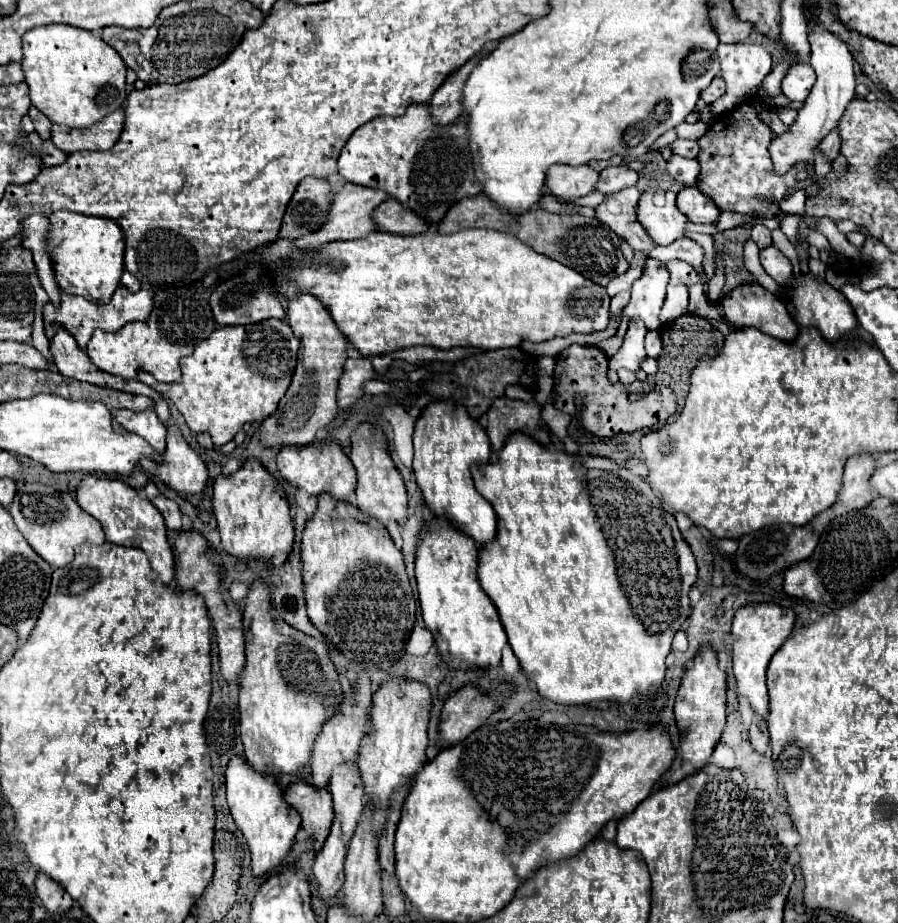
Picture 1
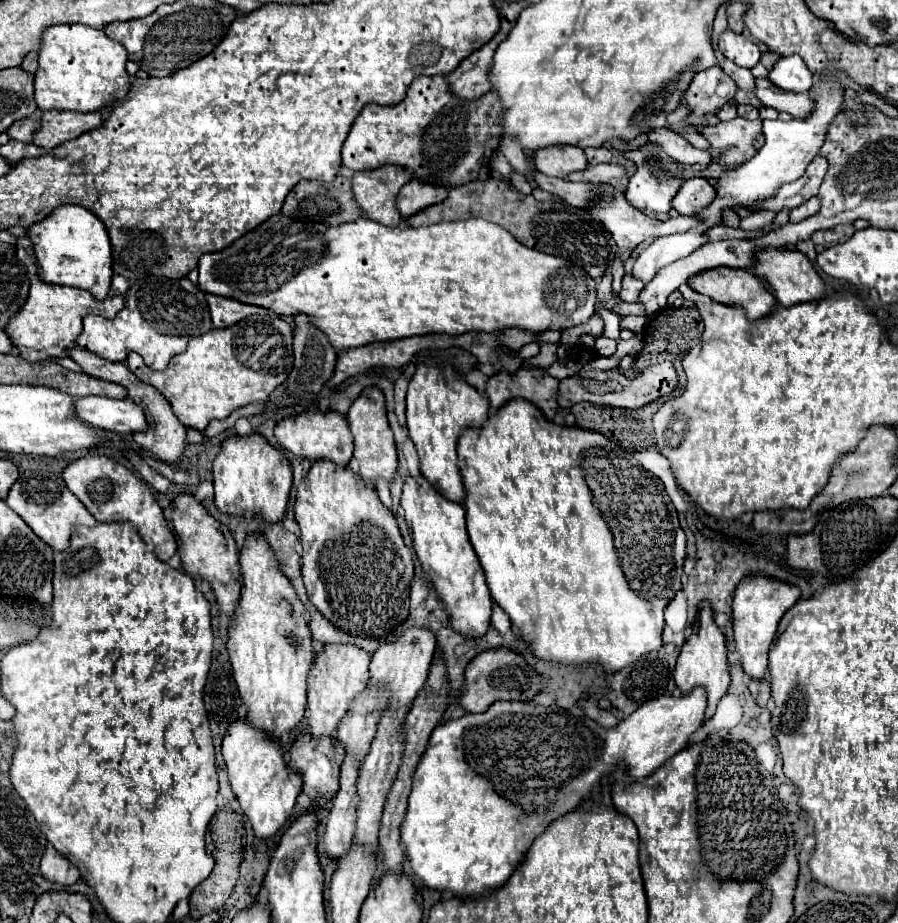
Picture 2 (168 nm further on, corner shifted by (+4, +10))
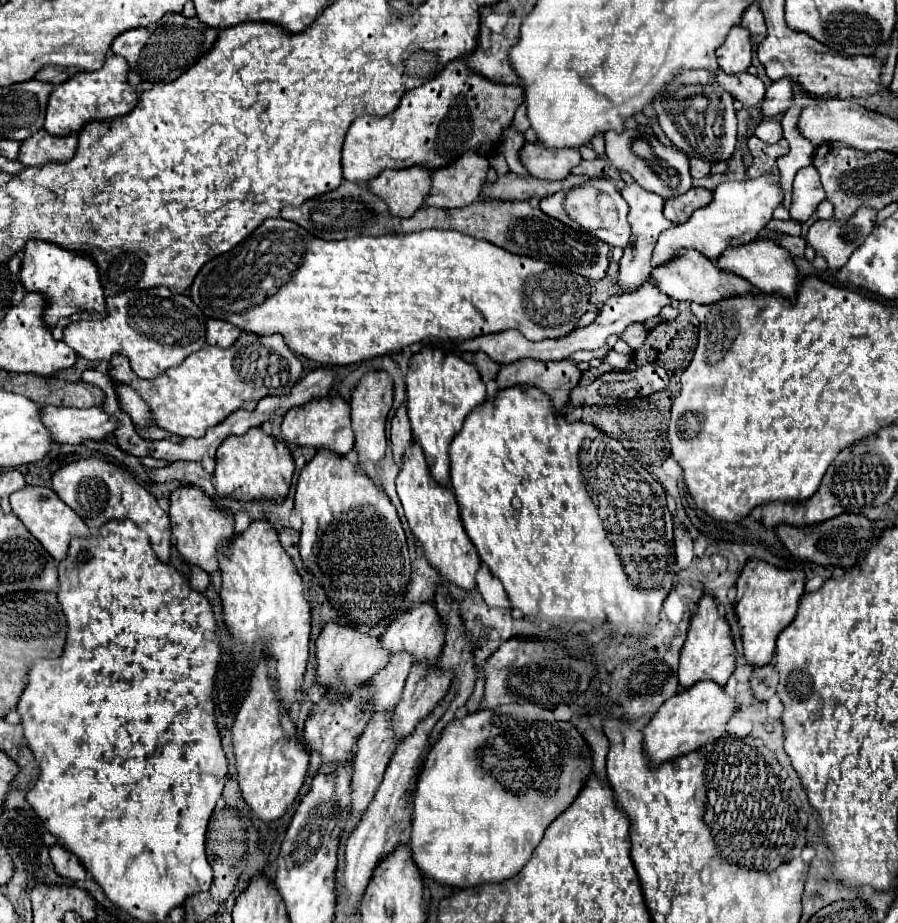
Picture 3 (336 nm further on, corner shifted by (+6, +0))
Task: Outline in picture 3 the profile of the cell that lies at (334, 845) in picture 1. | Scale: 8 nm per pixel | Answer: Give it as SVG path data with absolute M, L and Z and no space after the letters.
M387 710L387 712L377 712L373 714L371 722L367 724L367 730L365 734L359 738L357 742L357 756L353 760L353 804L351 804L351 818L347 820L345 824L345 832L351 832L353 826L357 826L357 822L361 820L365 808L369 806L371 798L375 796L375 790L379 786L379 782L383 780L383 774L385 774L385 768L387 764L391 762L391 756L395 754L395 748L397 748L397 738L395 738L395 732L391 730L391 720L393 716L393 710Z

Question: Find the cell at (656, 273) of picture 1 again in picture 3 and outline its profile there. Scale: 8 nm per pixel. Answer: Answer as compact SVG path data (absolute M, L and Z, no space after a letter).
M765 174L765 178L743 180L743 182L735 180L721 182L715 190L715 200L707 208L695 210L685 224L677 224L659 236L651 262L653 268L667 262L679 248L691 248L701 252L709 260L717 260L729 246L741 246L753 242L759 230L763 230L769 224L769 220L773 218L773 210L781 204L781 200L783 200L783 188L779 182L773 182L769 174Z

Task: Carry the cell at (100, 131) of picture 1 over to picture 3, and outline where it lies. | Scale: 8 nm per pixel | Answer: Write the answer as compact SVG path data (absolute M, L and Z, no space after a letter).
M39 130L31 138L21 142L17 160L27 168L43 166L49 162L67 162L73 158L75 148L77 148L77 134L55 138L49 136L45 130Z

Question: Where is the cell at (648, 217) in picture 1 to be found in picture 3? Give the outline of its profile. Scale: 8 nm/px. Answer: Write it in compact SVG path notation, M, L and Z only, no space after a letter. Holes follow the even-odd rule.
M639 126L639 130L625 130L625 132L615 132L609 130L605 132L605 148L607 148L607 158L613 162L613 166L627 170L635 182L641 182L641 186L645 186L647 190L667 198L675 198L685 194L691 188L691 176L689 176L689 158L679 152L673 146L663 146L653 134L643 132L643 126ZM635 138L647 138L647 150L635 152L633 142Z

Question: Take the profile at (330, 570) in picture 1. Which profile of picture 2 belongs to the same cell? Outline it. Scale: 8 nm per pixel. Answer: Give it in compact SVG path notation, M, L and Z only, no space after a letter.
M313 464L309 474L303 478L303 482L297 488L297 500L295 500L295 520L299 524L301 530L301 542L303 542L303 580L305 580L305 588L307 588L307 596L311 600L311 604L339 630L351 634L351 636L359 636L359 638L375 638L375 640L389 640L393 636L399 634L401 626L405 624L407 616L409 616L409 588L411 588L411 580L413 580L413 558L411 552L407 550L407 546L403 544L403 538L399 534L397 522L393 512L389 512L375 490L365 488L361 484L361 478L349 468L337 468L335 464Z

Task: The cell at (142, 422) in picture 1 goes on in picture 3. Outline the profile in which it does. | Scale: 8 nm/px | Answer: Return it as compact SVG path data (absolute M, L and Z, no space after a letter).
M43 406L41 422L51 432L51 438L57 444L81 444L83 440L105 440L113 434L117 420L111 418L101 408L63 408L63 406Z

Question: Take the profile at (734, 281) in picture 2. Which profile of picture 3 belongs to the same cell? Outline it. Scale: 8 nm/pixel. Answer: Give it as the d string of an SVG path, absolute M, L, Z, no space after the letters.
M681 248L679 252L675 252L675 256L653 268L651 270L651 276L649 280L663 292L667 294L669 298L673 300L687 300L687 302L699 302L699 304L711 304L711 302L717 302L721 298L729 298L729 296L739 296L739 294L749 294L753 292L751 284L735 274L725 274L717 268L717 264L709 258L703 258L703 254L699 254L697 250L685 250Z

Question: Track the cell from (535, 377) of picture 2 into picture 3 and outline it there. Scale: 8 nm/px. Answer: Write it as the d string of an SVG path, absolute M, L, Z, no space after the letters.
M521 360L513 364L505 364L497 374L497 388L509 386L537 386L549 394L555 404L555 410L561 410L569 402L571 390L581 380L581 368L573 360L559 360L559 362L543 362L543 360Z

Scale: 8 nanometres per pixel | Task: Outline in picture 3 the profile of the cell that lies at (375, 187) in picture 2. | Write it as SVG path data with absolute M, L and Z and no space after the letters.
M425 166L383 170L369 182L369 190L387 202L391 214L409 218L423 206L431 190L431 170Z

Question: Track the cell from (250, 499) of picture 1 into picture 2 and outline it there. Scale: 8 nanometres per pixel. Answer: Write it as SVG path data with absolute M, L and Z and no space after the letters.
M259 434L247 438L229 438L221 444L221 452L213 460L215 506L227 516L255 514L265 522L275 524L283 520L289 492L291 492L291 466L289 460L267 444Z

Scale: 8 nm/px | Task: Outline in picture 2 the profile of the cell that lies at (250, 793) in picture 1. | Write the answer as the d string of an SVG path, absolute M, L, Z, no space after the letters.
M245 720L233 722L227 730L223 738L223 758L231 788L241 804L243 814L249 818L255 836L261 840L275 836L275 832L291 816L295 800L301 792L301 776L289 776L289 772L285 772L285 760L279 744L265 740L261 732L253 732Z

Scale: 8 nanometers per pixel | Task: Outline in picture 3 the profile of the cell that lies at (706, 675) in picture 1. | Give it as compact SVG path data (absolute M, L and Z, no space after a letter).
M705 592L699 598L697 612L691 616L691 626L687 632L687 640L681 650L681 664L679 664L679 684L683 688L693 686L701 680L713 680L717 684L727 684L729 676L735 668L735 644L731 638L731 628L725 620L725 616L719 614L715 598Z

